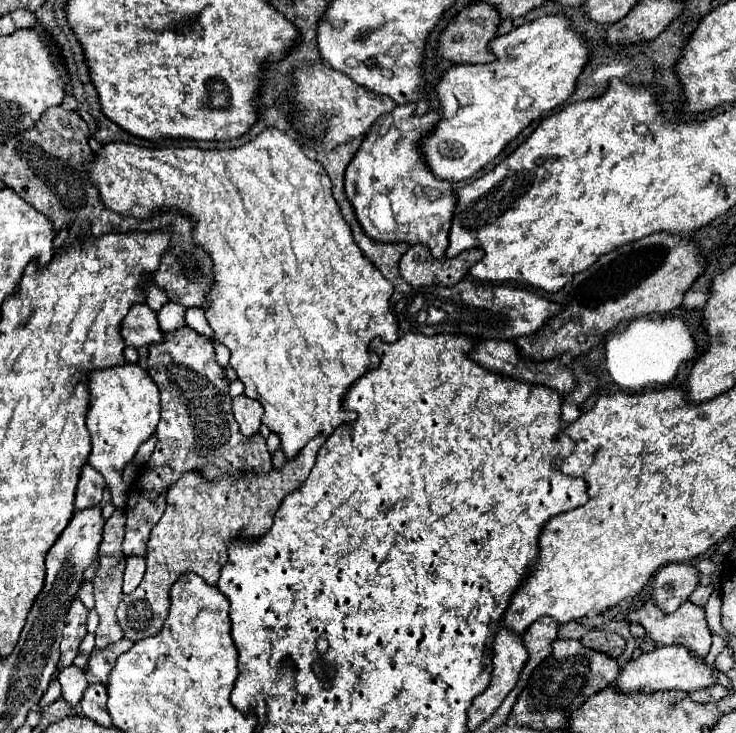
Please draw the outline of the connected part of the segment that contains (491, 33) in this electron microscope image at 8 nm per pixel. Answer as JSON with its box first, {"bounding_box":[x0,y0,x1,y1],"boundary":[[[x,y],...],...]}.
{"bounding_box":[439,4,501,64],"boundary":[[[473,4],[457,14],[457,18],[447,26],[439,40],[439,56],[445,60],[453,60],[457,64],[479,64],[479,62],[495,62],[495,54],[489,50],[489,42],[495,38],[497,26],[501,24],[501,16],[493,4]]]}

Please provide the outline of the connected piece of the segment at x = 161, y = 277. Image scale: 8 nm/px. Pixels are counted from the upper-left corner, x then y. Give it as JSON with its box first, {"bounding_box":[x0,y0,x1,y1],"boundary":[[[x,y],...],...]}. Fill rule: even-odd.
{"bounding_box":[151,216,213,310],"boundary":[[[173,216],[171,228],[173,228],[171,244],[163,254],[163,262],[159,270],[151,274],[151,282],[159,284],[167,292],[171,302],[177,302],[185,308],[199,306],[207,310],[209,308],[207,292],[209,292],[209,286],[213,284],[213,258],[209,258],[209,252],[193,244],[193,222],[187,216]]]}

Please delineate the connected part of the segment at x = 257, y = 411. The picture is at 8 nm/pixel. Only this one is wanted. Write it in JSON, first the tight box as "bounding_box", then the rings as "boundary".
{"bounding_box":[233,396,263,436],"boundary":[[[247,396],[233,398],[233,414],[245,436],[259,434],[259,426],[261,426],[261,418],[263,418],[261,404],[257,404],[255,400],[249,400]]]}

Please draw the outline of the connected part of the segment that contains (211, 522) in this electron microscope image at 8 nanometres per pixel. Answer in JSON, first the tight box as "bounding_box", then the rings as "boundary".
{"bounding_box":[117,436,325,642],"boundary":[[[315,436],[291,462],[285,462],[283,470],[273,470],[269,474],[241,474],[235,478],[219,478],[215,482],[205,482],[203,476],[199,476],[197,472],[189,472],[183,478],[179,478],[167,492],[167,510],[161,516],[161,520],[155,524],[155,528],[151,530],[151,538],[149,538],[149,552],[147,552],[147,570],[145,576],[141,580],[141,584],[131,592],[125,594],[119,608],[117,608],[117,618],[119,624],[125,632],[125,638],[137,642],[149,636],[155,636],[157,632],[161,632],[163,622],[167,618],[169,612],[169,590],[171,586],[187,572],[195,572],[199,574],[207,584],[215,586],[219,580],[219,572],[223,568],[223,564],[227,562],[227,542],[235,536],[243,536],[243,538],[251,538],[257,540],[263,534],[269,532],[269,528],[273,526],[273,516],[279,510],[283,498],[287,494],[291,494],[293,490],[297,490],[309,476],[313,464],[315,464],[315,456],[317,450],[323,446],[325,438],[323,436]]]}

